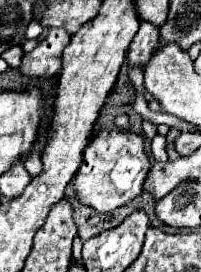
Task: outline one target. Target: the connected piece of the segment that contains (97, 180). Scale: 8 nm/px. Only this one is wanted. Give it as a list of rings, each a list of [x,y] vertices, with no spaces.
[[[101,129],[85,147],[83,163],[75,175],[75,197],[97,213],[109,213],[123,207],[141,193],[151,161],[143,151],[143,137],[131,129]]]

